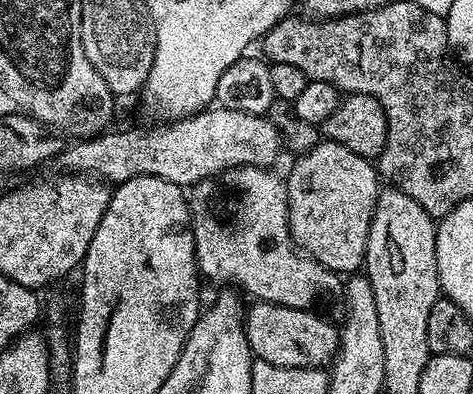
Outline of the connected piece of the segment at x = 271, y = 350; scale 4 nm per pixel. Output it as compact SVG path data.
M271 302L253 303L254 307L244 314L246 339L250 353L259 362L276 364L284 368L326 368L333 363L338 353L340 330L337 325L325 322L313 309L297 310L284 304Z

